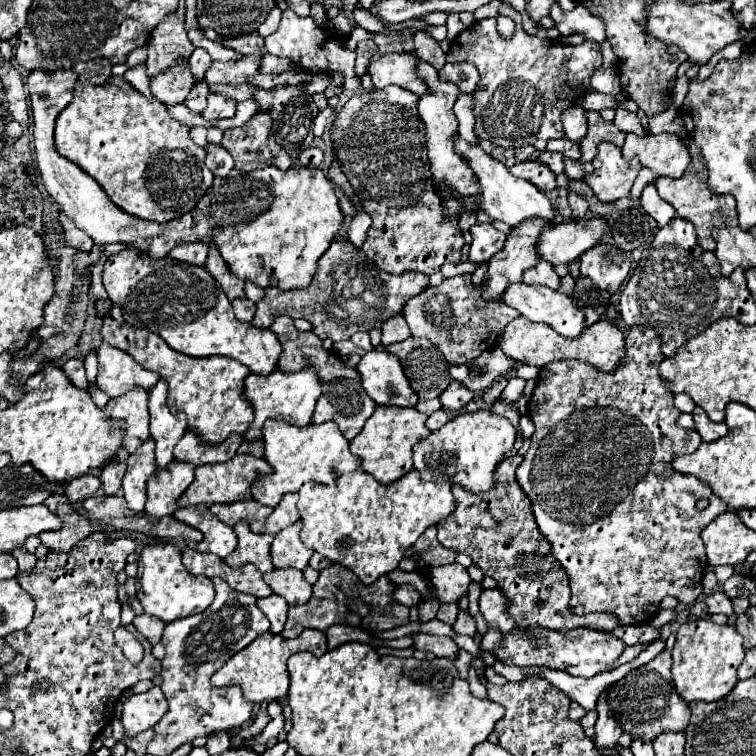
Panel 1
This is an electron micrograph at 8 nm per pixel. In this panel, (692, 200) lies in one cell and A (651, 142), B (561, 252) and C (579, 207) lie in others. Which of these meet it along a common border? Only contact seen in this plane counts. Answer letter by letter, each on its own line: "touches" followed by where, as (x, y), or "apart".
A: touches (686, 167)
B: apart
C: apart

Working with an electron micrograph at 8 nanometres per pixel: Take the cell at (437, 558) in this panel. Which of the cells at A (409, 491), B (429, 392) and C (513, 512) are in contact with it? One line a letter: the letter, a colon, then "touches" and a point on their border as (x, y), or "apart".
A: touches (422, 533)
B: apart
C: touches (442, 544)

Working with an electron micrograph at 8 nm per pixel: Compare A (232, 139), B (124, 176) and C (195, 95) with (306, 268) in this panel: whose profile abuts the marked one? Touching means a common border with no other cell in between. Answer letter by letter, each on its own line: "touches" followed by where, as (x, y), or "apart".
A: touches (264, 166)
B: touches (100, 184)
C: apart

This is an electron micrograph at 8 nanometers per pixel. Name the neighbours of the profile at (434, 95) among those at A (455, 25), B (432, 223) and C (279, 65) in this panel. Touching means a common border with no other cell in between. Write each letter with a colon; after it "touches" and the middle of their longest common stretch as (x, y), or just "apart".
A: apart
B: touches (425, 142)
C: apart

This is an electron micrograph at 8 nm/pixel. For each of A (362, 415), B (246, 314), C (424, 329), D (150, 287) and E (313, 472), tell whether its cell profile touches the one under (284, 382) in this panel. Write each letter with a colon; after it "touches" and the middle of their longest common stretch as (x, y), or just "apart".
A: touches (316, 402)
B: apart
C: apart
D: touches (263, 374)
E: touches (282, 420)

